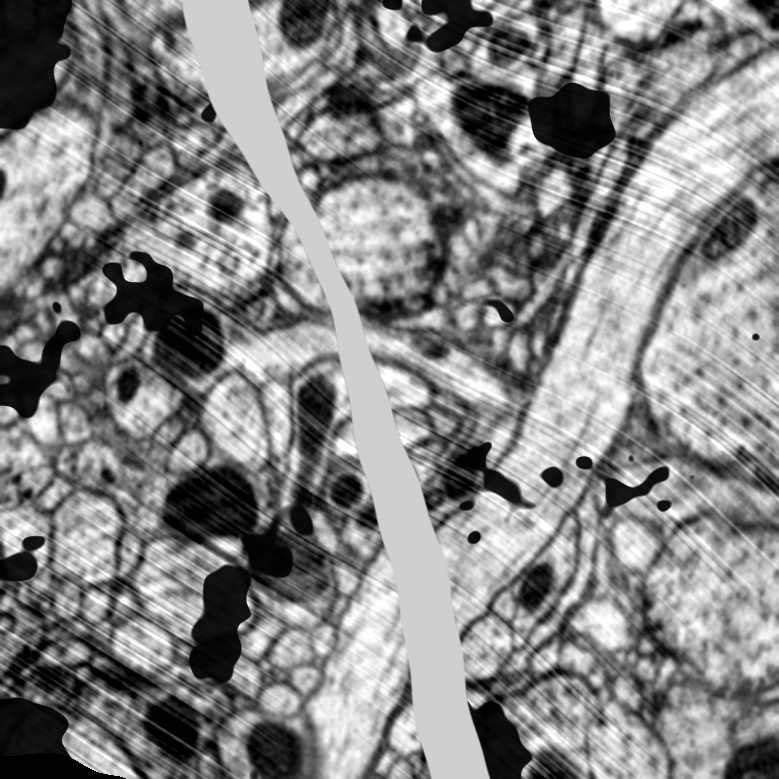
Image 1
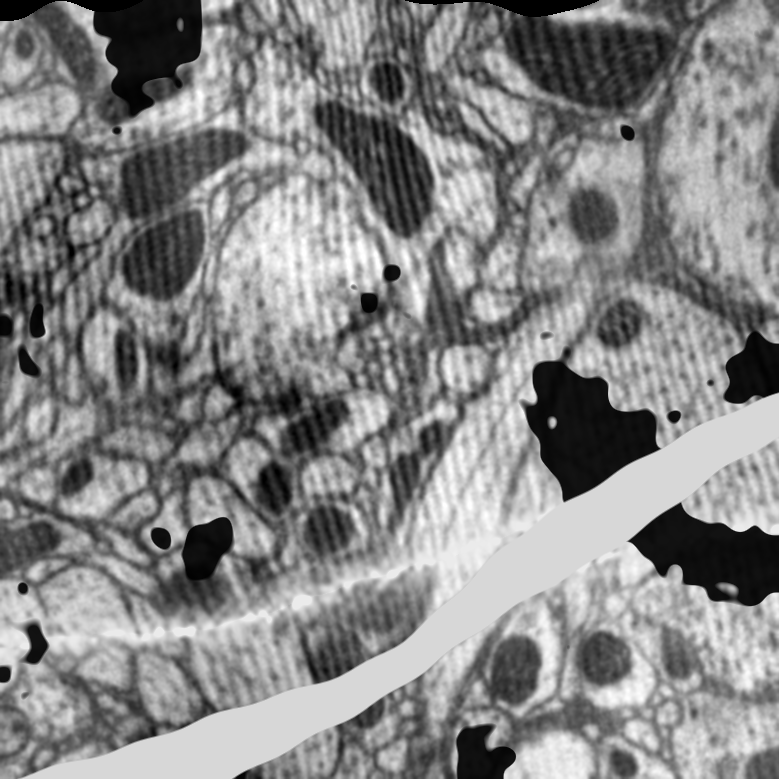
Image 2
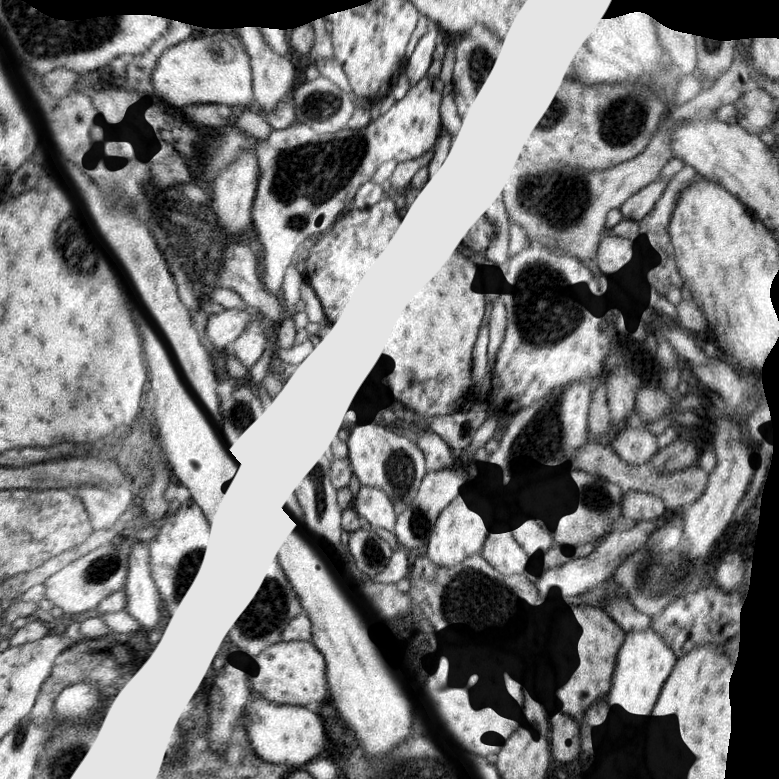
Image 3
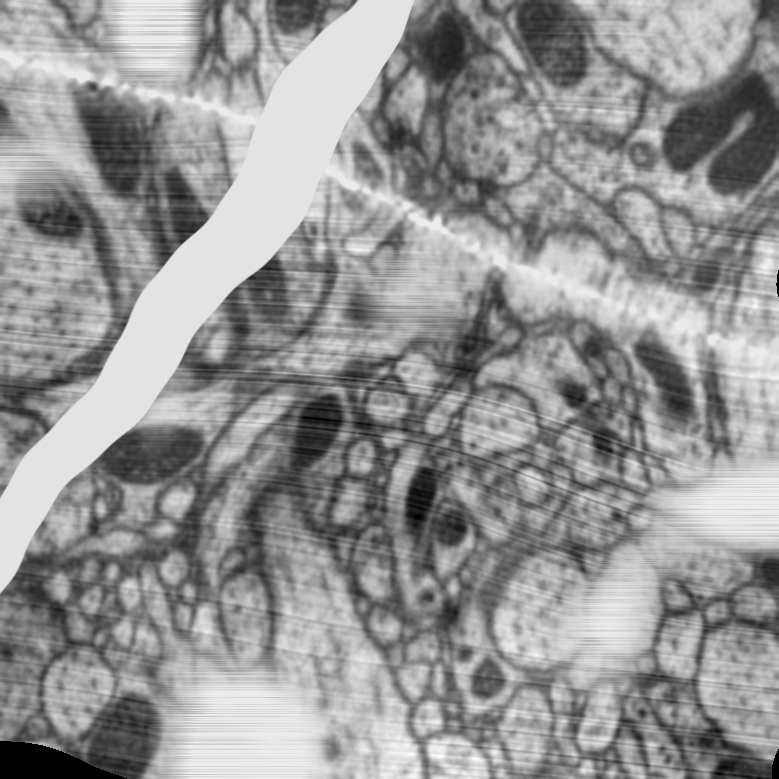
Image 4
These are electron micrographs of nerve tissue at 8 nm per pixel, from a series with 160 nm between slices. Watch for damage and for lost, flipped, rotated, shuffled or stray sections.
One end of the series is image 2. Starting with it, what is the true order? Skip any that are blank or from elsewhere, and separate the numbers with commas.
2, 3, 1, 4

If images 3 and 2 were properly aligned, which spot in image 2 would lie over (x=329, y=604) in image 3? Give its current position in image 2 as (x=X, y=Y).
(x=462, y=668)

